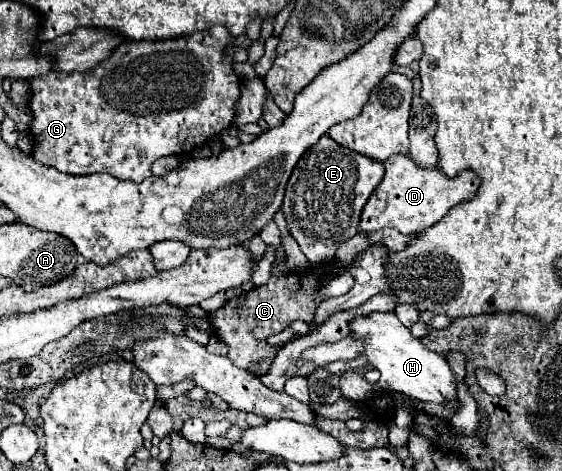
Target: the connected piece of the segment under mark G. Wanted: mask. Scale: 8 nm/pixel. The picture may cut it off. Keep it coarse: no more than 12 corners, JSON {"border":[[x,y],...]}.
{"border":[[222,25],[30,83],[32,157],[142,183],[230,127]]}

